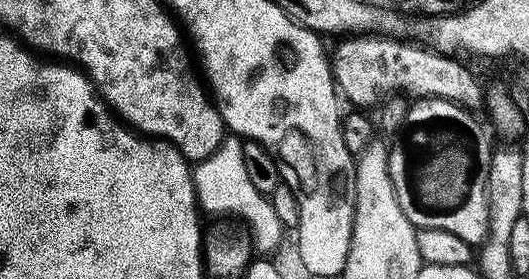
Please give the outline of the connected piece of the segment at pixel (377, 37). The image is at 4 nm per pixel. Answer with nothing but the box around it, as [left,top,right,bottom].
[330,34,476,109]

